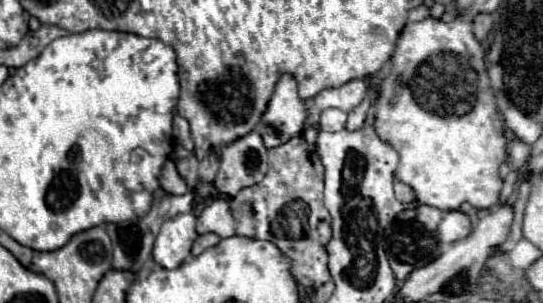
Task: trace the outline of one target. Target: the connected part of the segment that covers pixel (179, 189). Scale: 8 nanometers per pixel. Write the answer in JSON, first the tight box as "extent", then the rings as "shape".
{"extent":[161,161,189,195],"shape":[[[167,161],[163,165],[163,173],[161,173],[161,189],[171,193],[171,195],[185,195],[189,189],[187,185],[183,185],[183,179],[177,171],[173,171],[173,161]]]}

